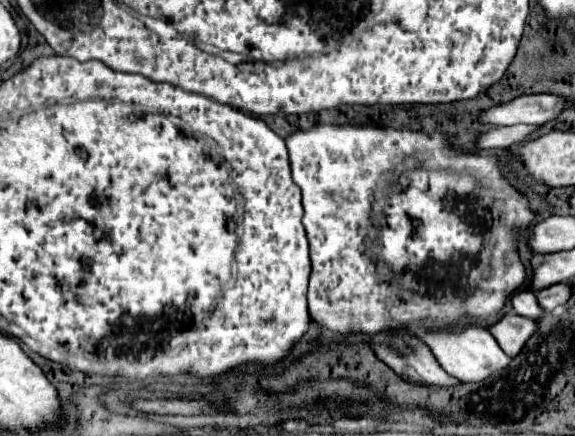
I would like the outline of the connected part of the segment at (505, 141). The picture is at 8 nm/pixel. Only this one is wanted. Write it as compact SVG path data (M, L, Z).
M513 125L513 127L497 127L491 129L489 133L479 137L479 147L483 149L505 149L511 145L519 145L523 141L527 141L527 137L531 137L533 133L537 133L539 127L535 125Z

